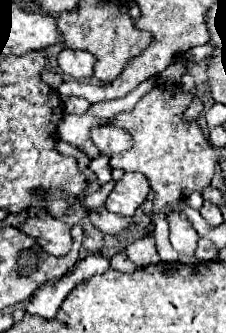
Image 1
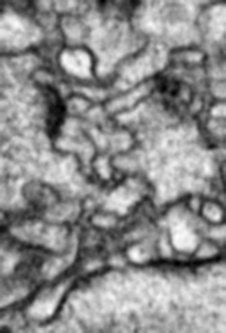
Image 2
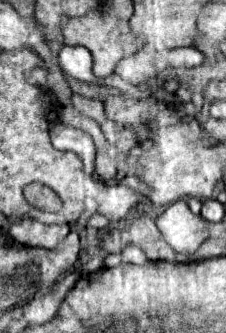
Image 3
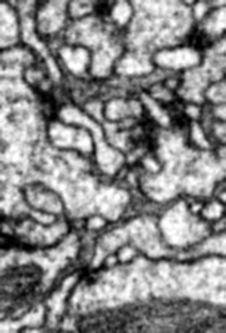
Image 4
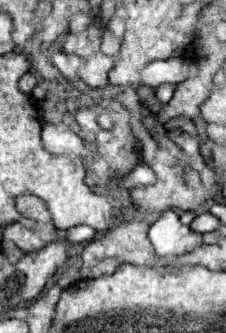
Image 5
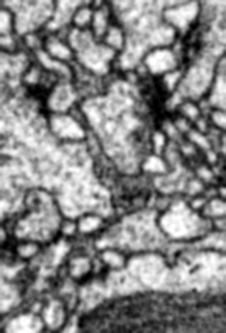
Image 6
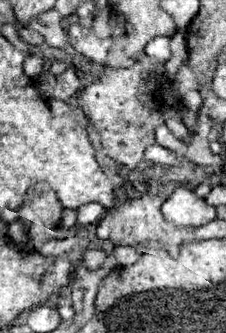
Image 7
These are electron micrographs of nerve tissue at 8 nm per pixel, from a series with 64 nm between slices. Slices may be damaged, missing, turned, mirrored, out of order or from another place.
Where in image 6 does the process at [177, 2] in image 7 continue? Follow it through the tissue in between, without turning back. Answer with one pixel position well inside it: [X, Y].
[184, 17]

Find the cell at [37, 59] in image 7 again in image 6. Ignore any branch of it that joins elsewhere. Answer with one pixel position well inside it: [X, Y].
[32, 78]

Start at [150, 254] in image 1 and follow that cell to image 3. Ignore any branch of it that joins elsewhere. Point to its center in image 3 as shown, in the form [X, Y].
[132, 255]

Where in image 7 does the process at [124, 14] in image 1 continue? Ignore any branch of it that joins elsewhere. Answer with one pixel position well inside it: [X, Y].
[85, 41]

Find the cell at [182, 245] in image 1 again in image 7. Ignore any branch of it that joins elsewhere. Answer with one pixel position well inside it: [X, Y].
[184, 208]

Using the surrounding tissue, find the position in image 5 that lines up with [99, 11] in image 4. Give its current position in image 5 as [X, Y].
[96, 21]

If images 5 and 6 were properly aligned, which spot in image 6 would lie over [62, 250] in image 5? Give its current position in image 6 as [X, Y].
[73, 242]

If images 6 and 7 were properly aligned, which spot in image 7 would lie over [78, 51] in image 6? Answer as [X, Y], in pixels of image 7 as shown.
[80, 40]

